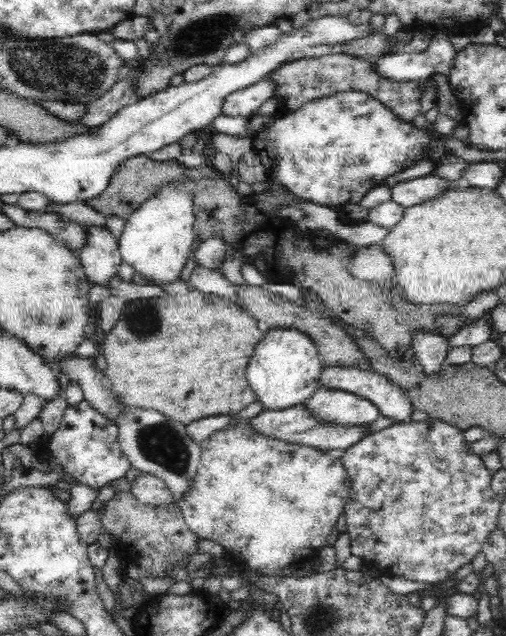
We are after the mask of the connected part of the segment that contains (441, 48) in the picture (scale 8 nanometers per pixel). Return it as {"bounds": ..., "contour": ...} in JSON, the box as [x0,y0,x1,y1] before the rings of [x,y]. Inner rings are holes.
{"bounds":[372,33,456,83],"contour":[[[437,33],[436,35],[432,35],[427,51],[419,53],[411,48],[405,52],[383,54],[372,61],[372,66],[379,74],[379,77],[389,79],[393,83],[397,83],[397,81],[418,82],[419,80],[429,78],[435,71],[446,74],[451,69],[455,52],[456,50],[448,40],[448,35]]]}

